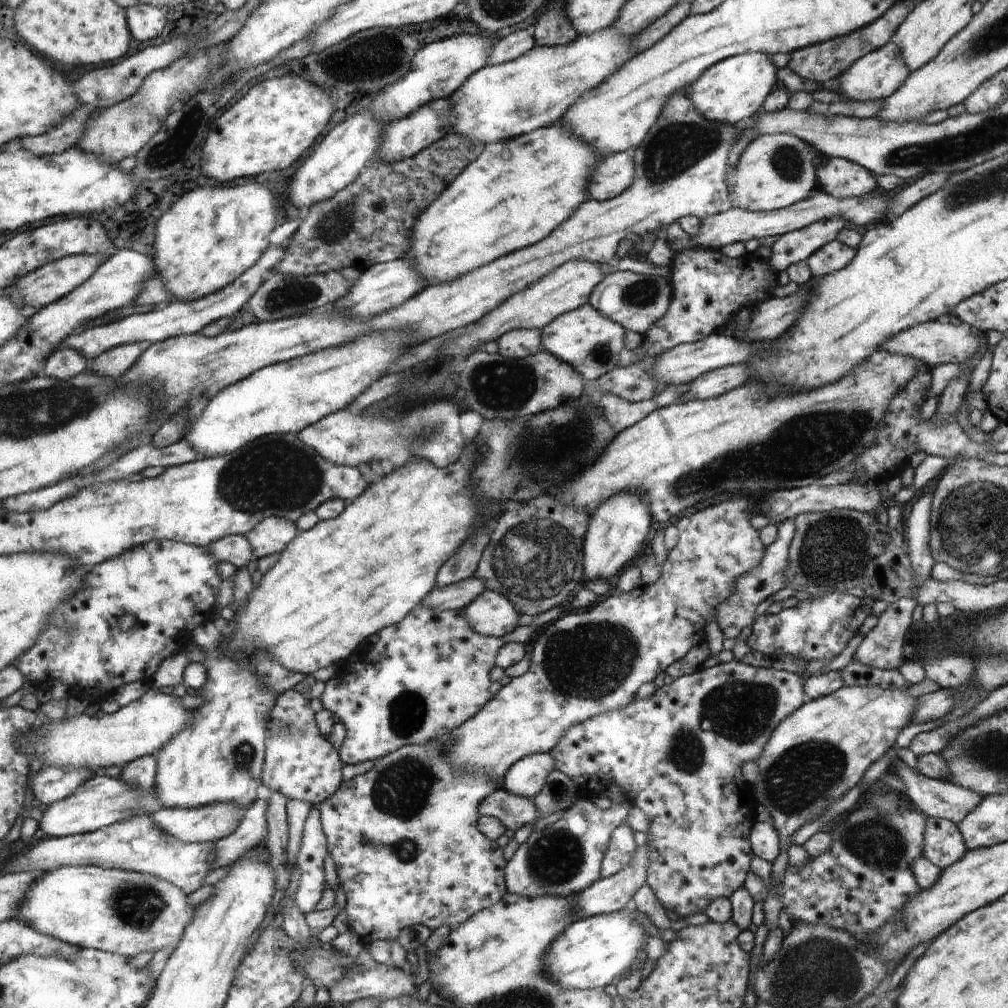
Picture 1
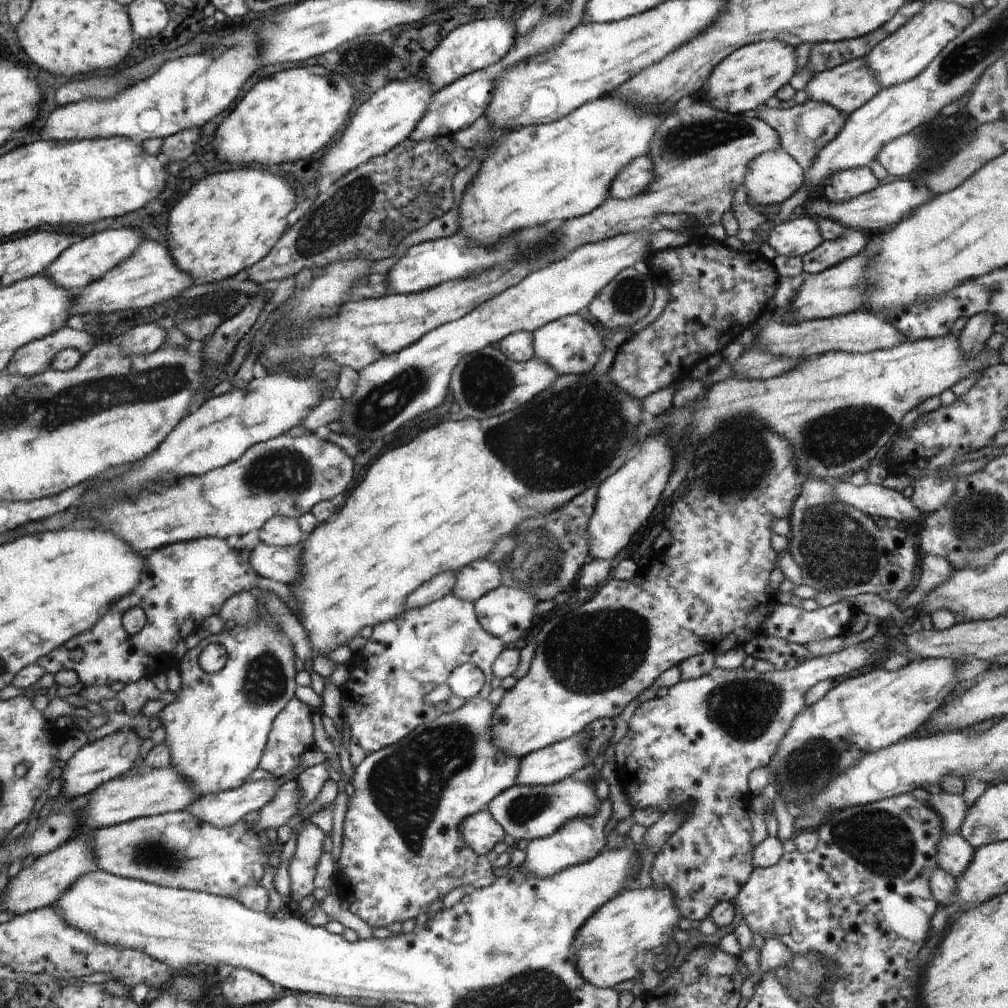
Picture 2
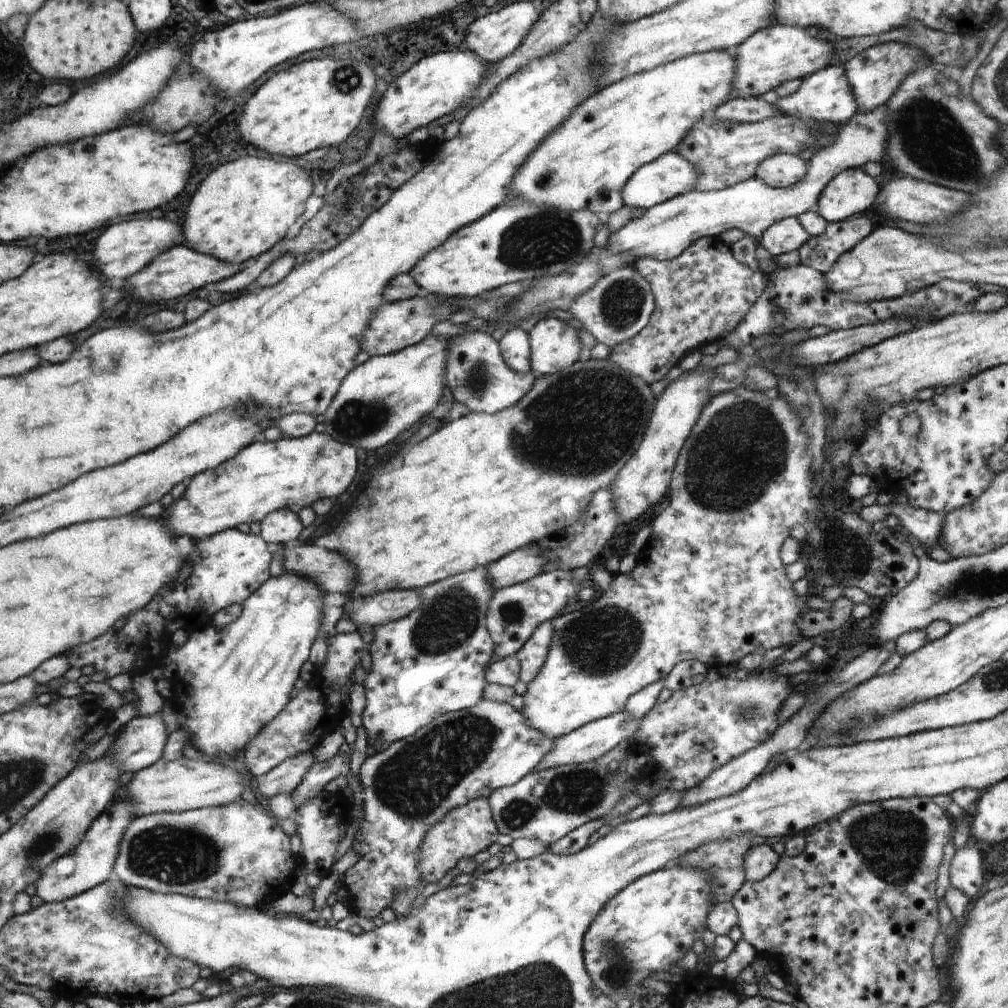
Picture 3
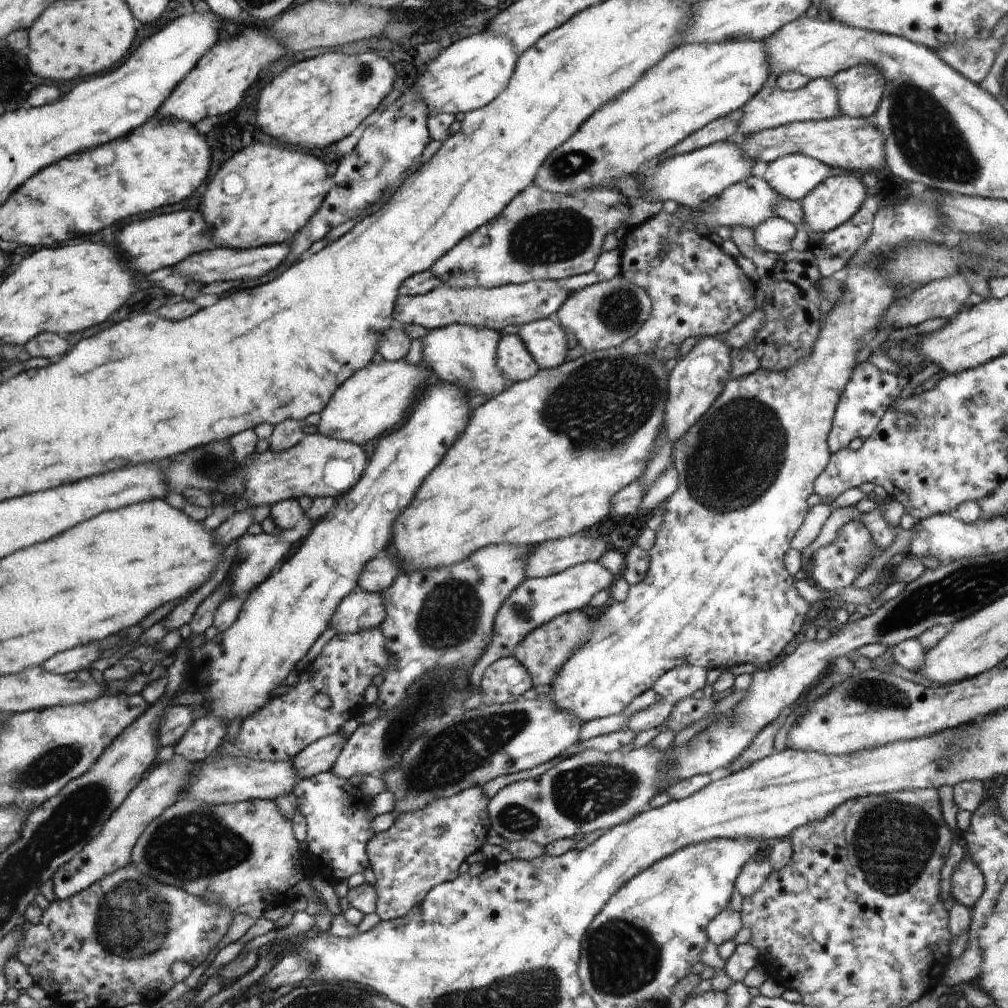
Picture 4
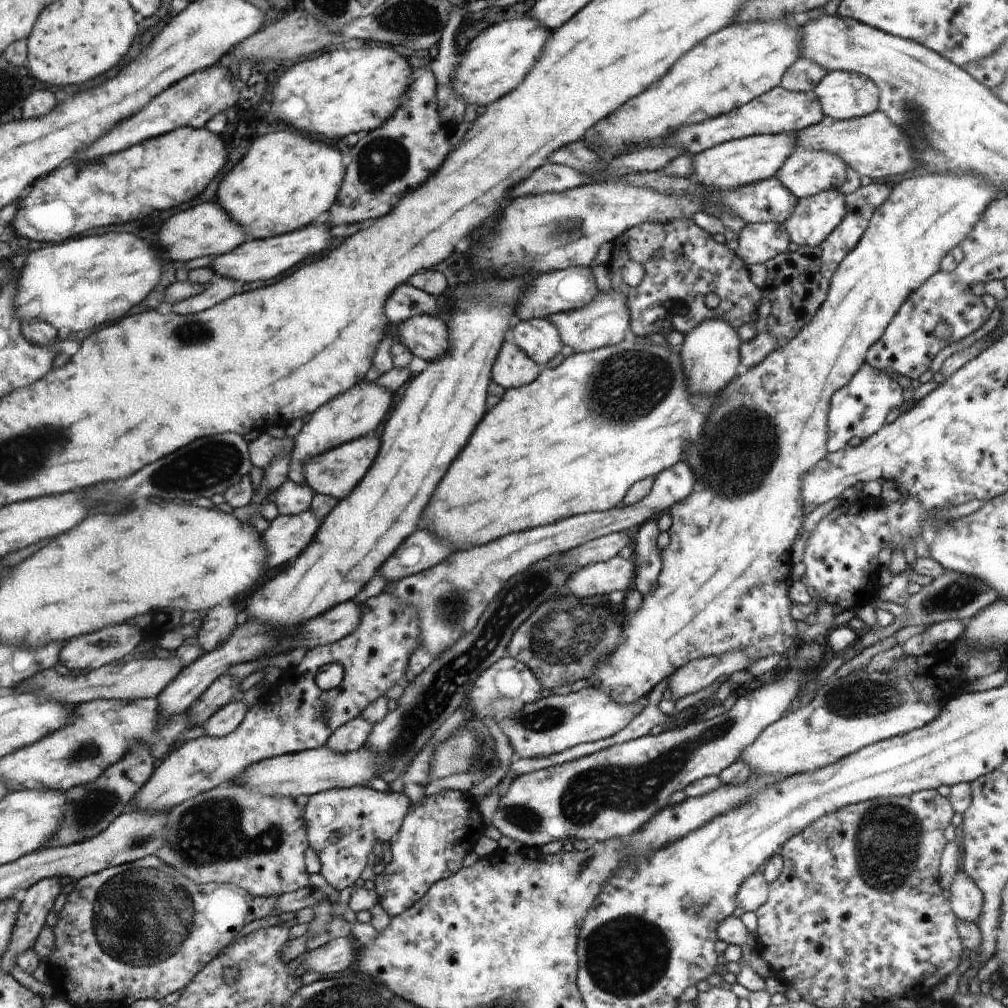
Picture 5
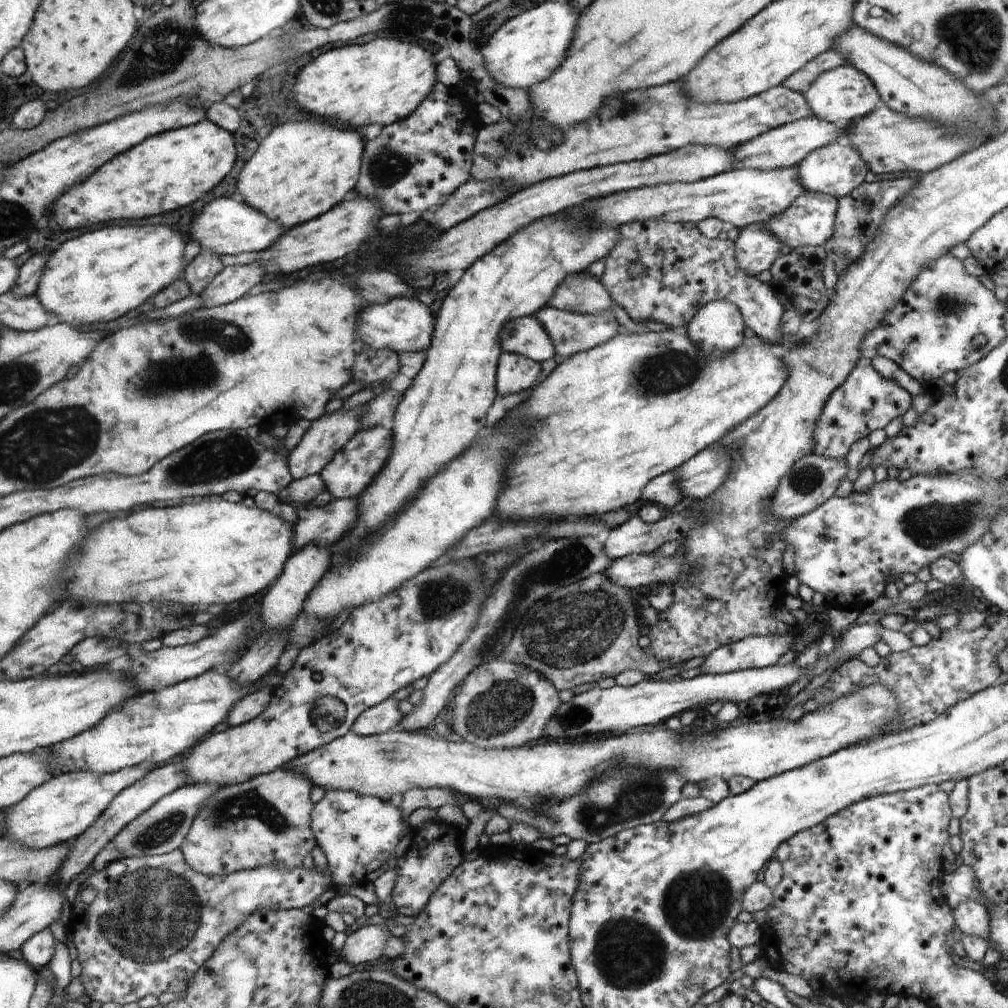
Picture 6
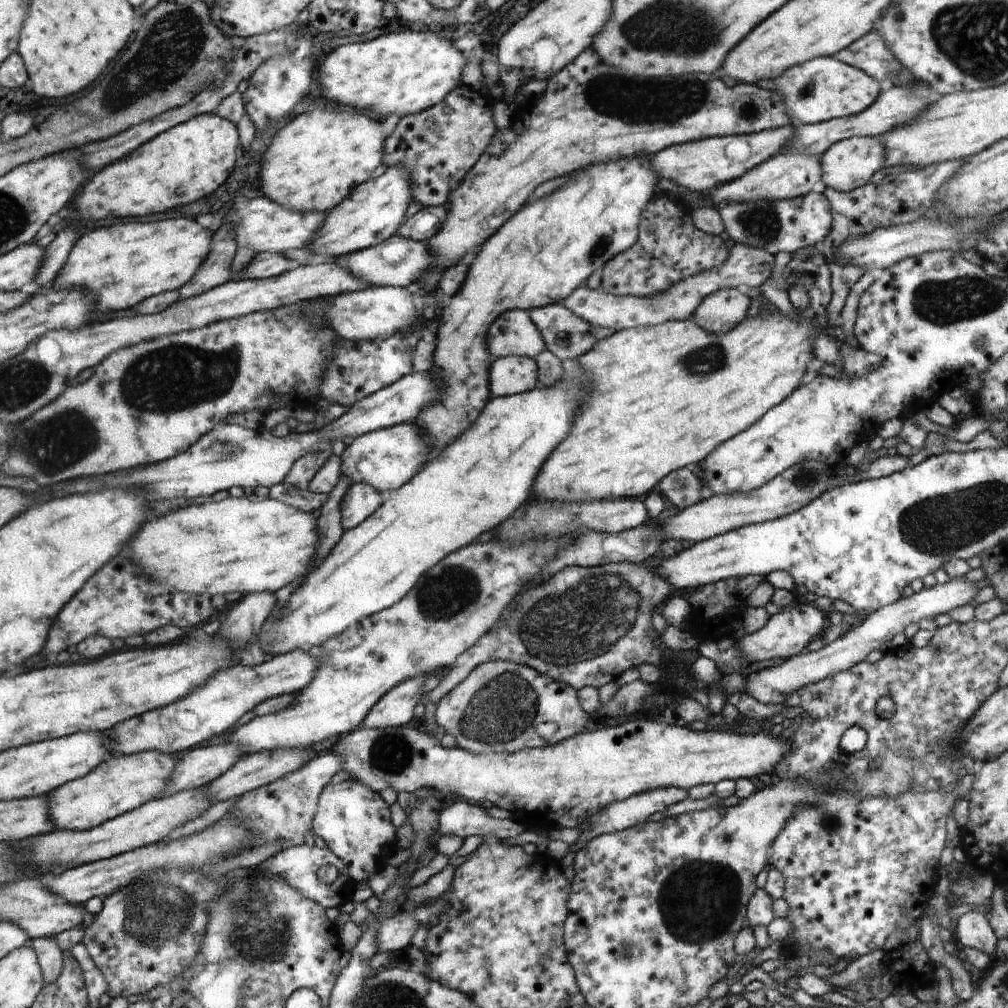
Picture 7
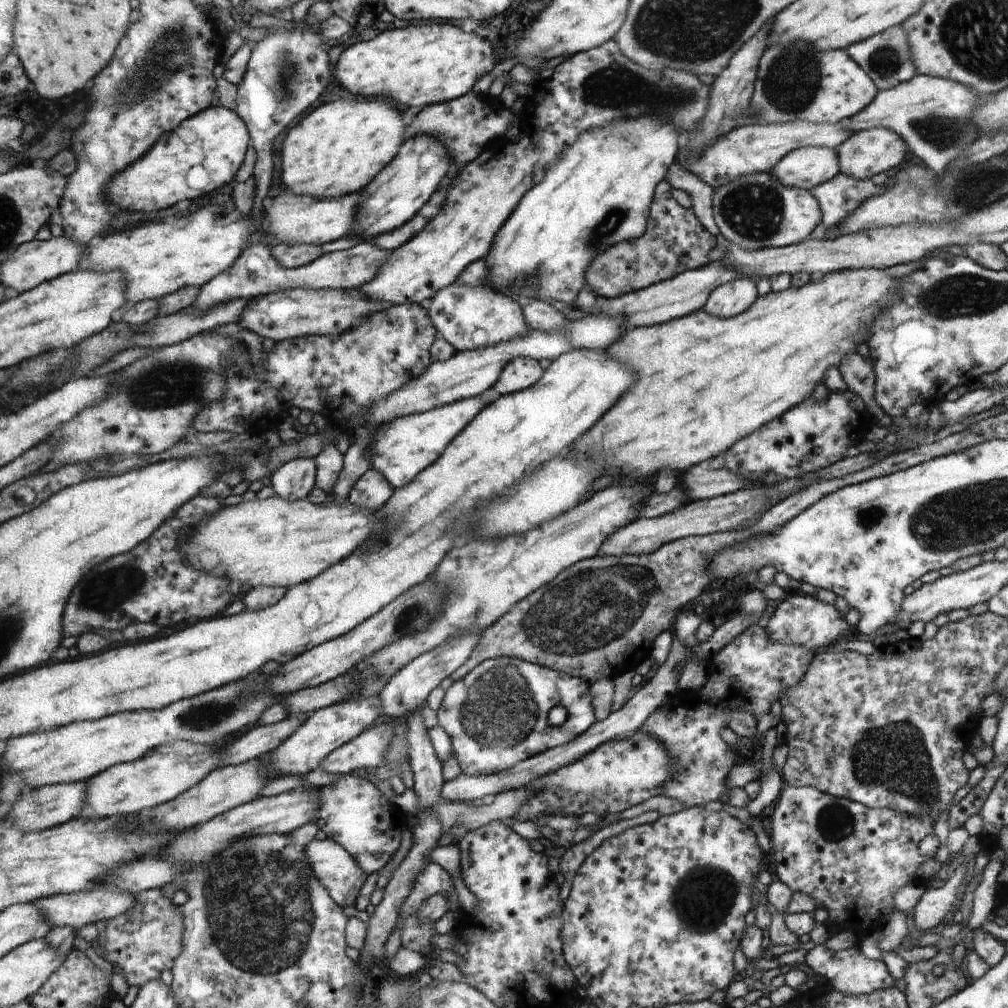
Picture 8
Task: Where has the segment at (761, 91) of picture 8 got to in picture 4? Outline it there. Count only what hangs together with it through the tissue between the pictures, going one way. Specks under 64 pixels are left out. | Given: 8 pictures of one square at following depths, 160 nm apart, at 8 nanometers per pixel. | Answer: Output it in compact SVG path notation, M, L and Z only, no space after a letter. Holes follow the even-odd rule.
M864 64L838 72L830 82L838 94L841 115L855 118L875 115L884 93L882 72Z

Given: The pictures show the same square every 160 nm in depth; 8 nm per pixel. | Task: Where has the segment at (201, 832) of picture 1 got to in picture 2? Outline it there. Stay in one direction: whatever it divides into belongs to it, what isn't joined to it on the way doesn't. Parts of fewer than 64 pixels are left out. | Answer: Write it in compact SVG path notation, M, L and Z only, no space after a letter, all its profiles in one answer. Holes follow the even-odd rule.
M277 775L273 777L274 780L264 778L257 782L246 782L241 788L204 795L187 810L196 814L200 820L217 825L218 828L232 826L243 819L249 819L273 802L278 788L282 786L281 778Z

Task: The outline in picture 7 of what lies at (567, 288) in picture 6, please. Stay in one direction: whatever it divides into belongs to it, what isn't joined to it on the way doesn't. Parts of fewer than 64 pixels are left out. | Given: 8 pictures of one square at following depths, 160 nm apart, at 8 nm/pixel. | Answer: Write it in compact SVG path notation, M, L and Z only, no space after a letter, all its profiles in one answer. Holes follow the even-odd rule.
M736 243L725 263L711 271L700 273L681 283L676 283L670 290L651 297L633 297L632 295L613 295L599 289L591 289L581 284L562 304L576 316L589 322L594 327L603 326L619 331L637 326L654 326L666 321L682 321L695 311L701 300L718 289L742 288L749 290L760 287L770 278L775 268L775 256L765 248L756 248Z

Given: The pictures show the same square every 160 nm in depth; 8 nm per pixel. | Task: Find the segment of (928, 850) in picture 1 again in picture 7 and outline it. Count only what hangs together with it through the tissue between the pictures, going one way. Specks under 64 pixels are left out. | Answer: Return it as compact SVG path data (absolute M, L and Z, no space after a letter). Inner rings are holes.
M970 910L957 920L956 941L960 941L965 947L975 948L995 955L998 938L990 926L988 916L981 912Z

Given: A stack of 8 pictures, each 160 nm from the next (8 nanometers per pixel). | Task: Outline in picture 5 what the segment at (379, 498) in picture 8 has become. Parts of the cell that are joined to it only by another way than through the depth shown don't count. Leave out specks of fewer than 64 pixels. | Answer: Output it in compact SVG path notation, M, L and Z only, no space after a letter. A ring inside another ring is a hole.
M309 510L290 516L279 514L260 534L269 552L266 572L286 564L288 560L291 563L292 560L296 561L298 554L312 542L318 530L320 522L314 516L316 514Z

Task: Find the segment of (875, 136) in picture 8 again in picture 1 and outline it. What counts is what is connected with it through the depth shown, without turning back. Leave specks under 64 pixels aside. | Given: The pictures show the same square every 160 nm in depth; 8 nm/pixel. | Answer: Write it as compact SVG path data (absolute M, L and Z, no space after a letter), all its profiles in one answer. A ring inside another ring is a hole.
M790 134L758 136L748 144L736 168L728 169L728 180L732 182L732 204L736 203L744 210L772 211L805 200L812 194L816 185L813 162L815 155L808 148L808 144Z

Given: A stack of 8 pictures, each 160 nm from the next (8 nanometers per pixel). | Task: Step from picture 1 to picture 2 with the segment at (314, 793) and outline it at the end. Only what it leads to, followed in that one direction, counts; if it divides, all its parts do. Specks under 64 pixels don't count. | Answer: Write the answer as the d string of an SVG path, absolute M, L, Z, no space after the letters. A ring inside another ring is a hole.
M294 697L294 704L278 716L274 732L270 732L270 748L262 756L262 770L278 777L300 768L302 754L315 744L310 707Z

